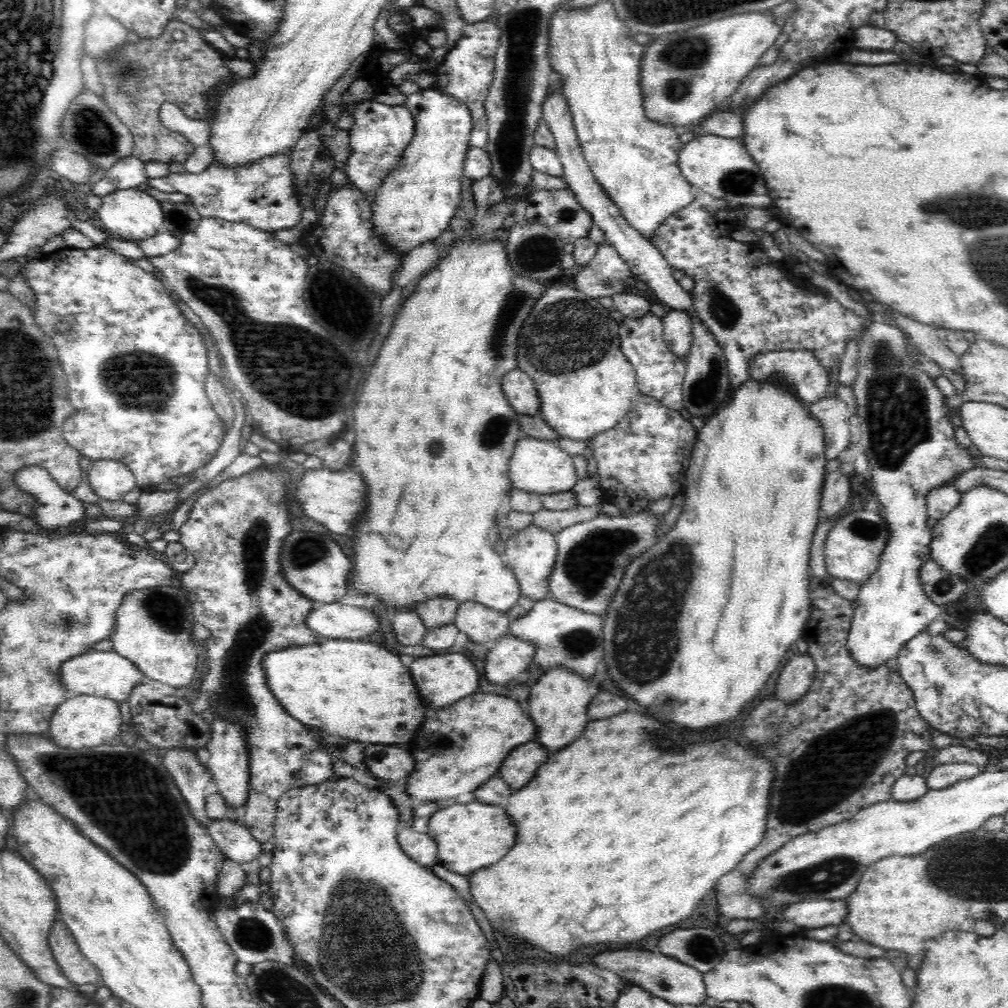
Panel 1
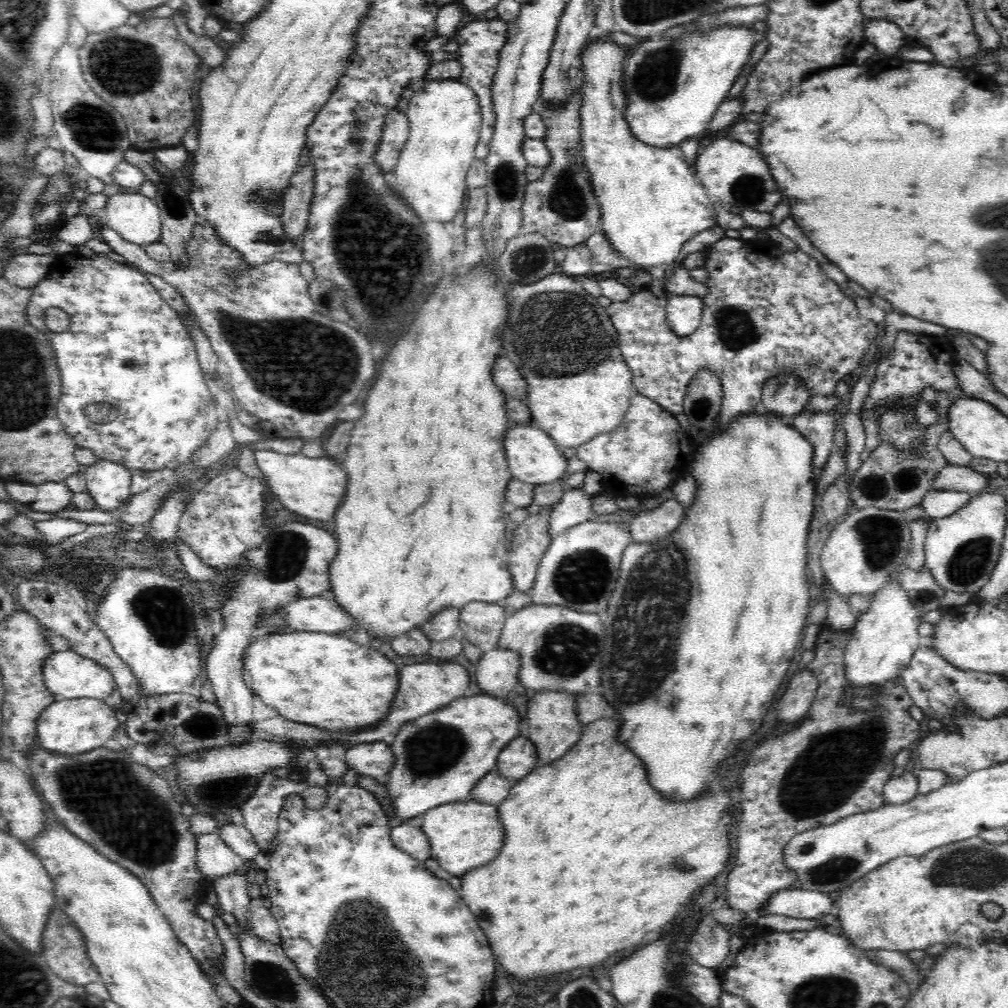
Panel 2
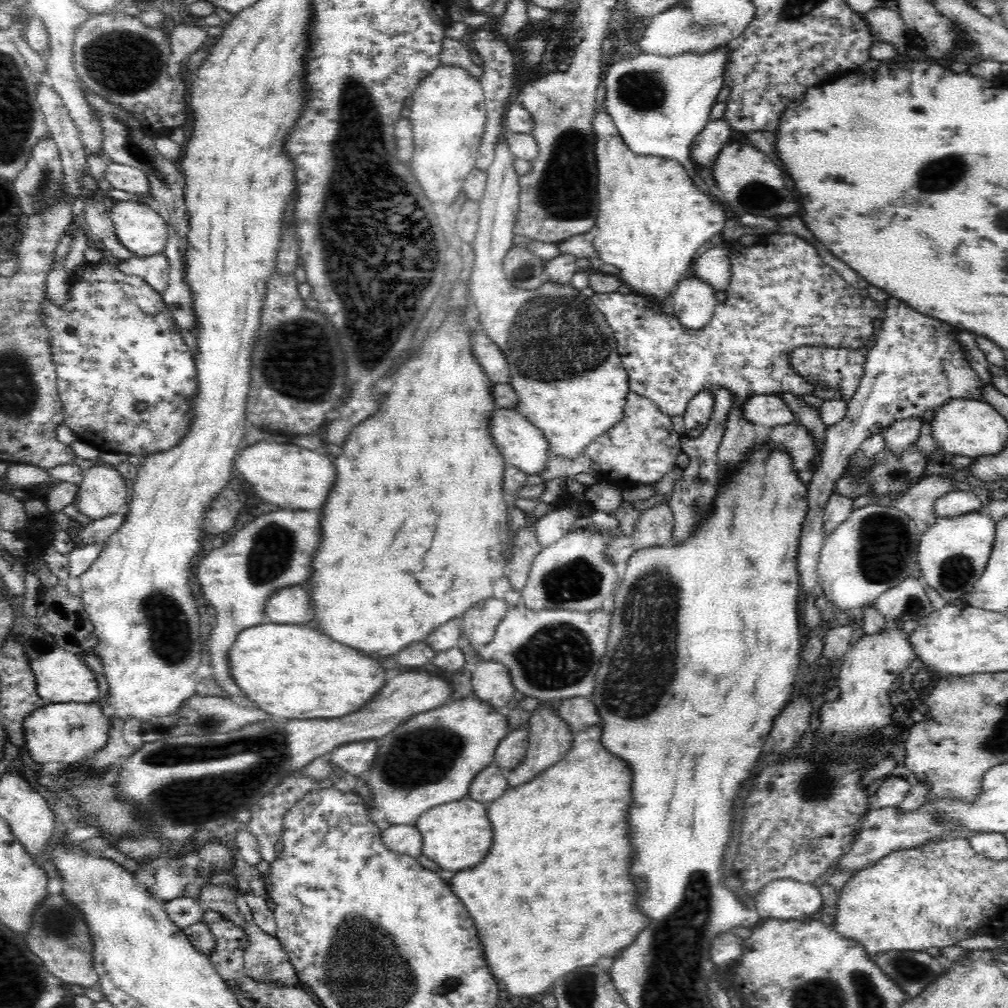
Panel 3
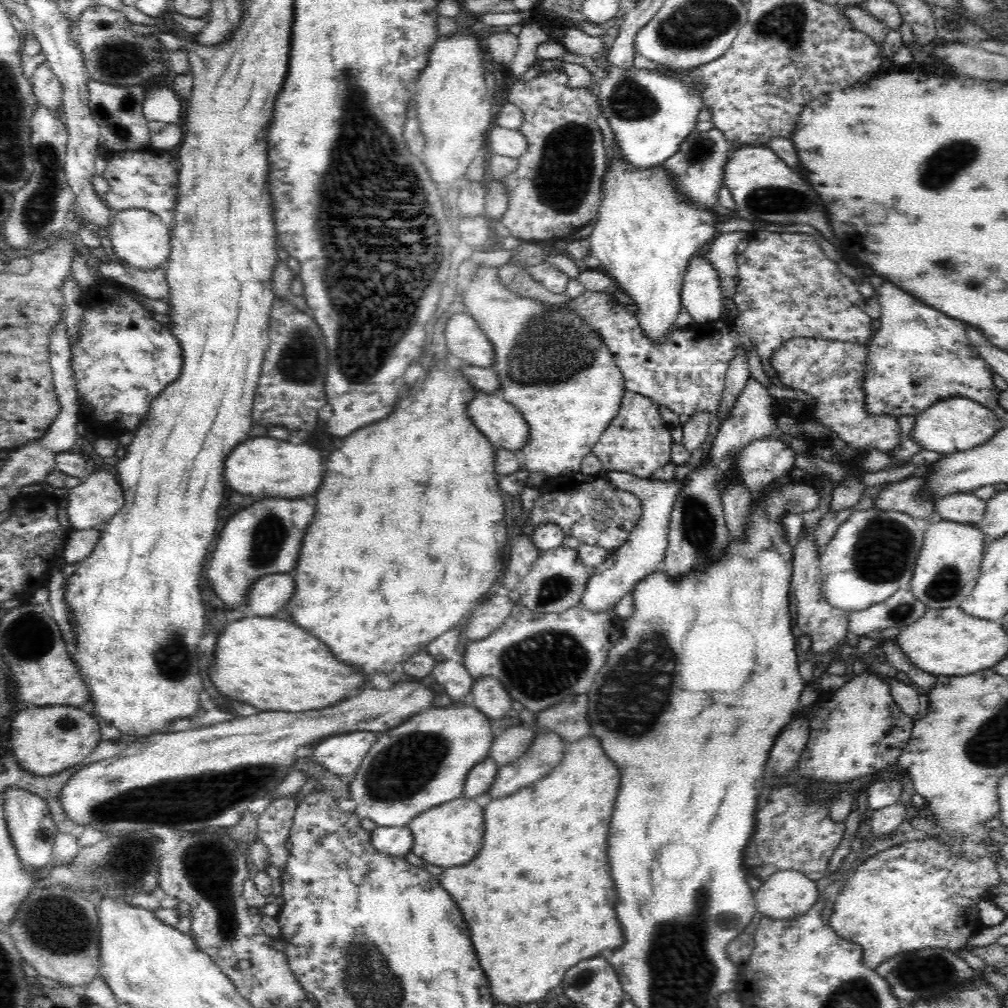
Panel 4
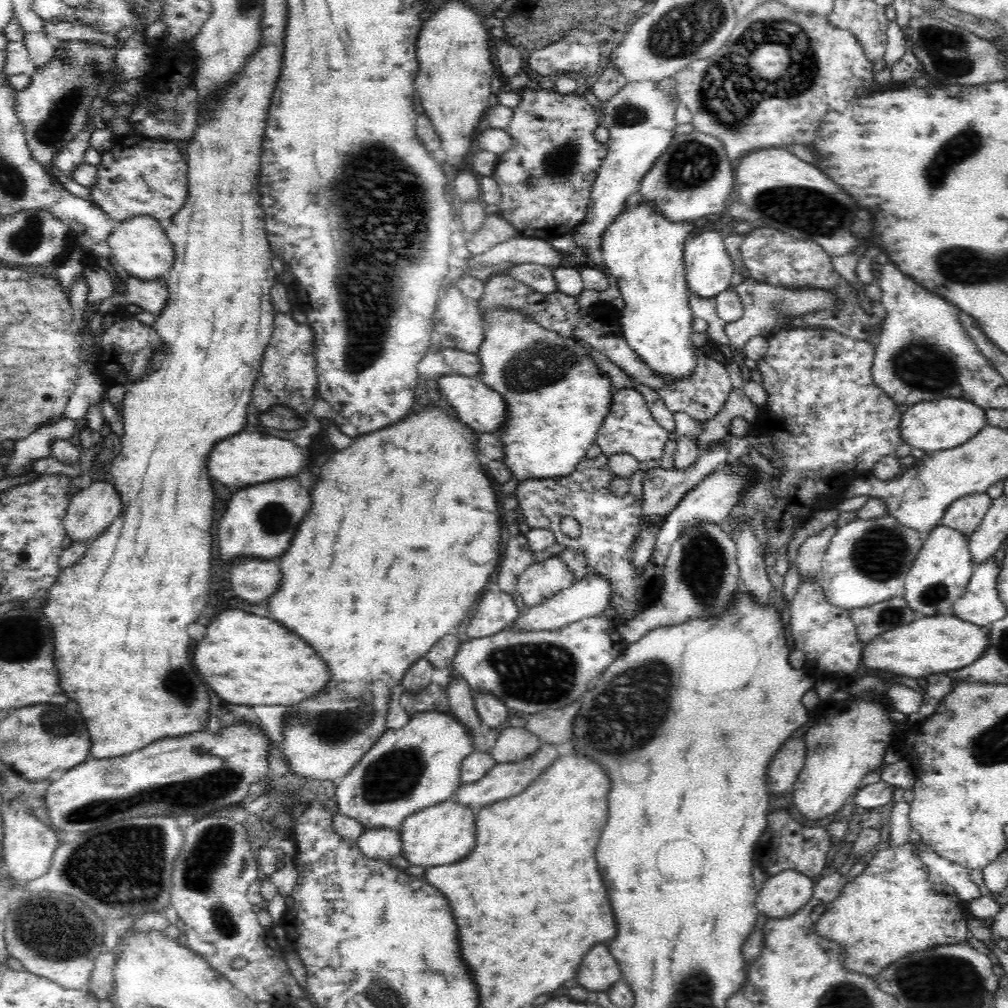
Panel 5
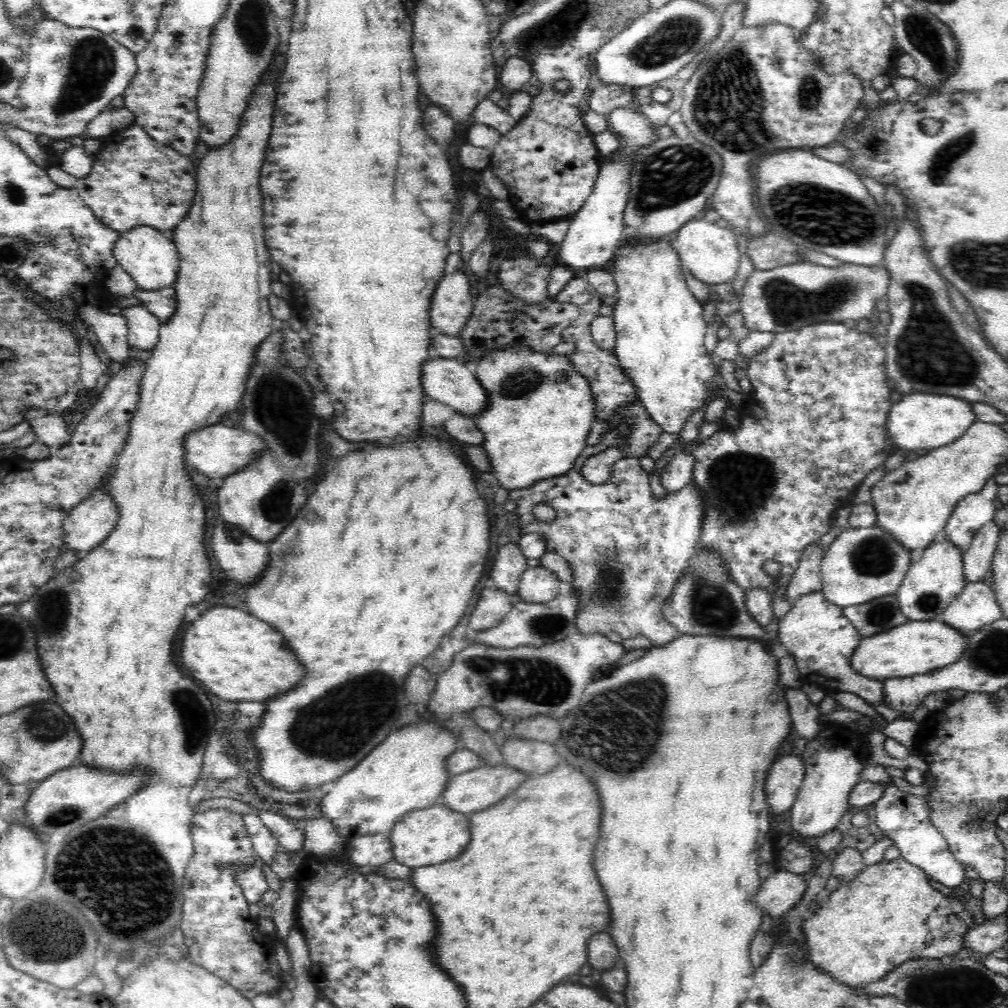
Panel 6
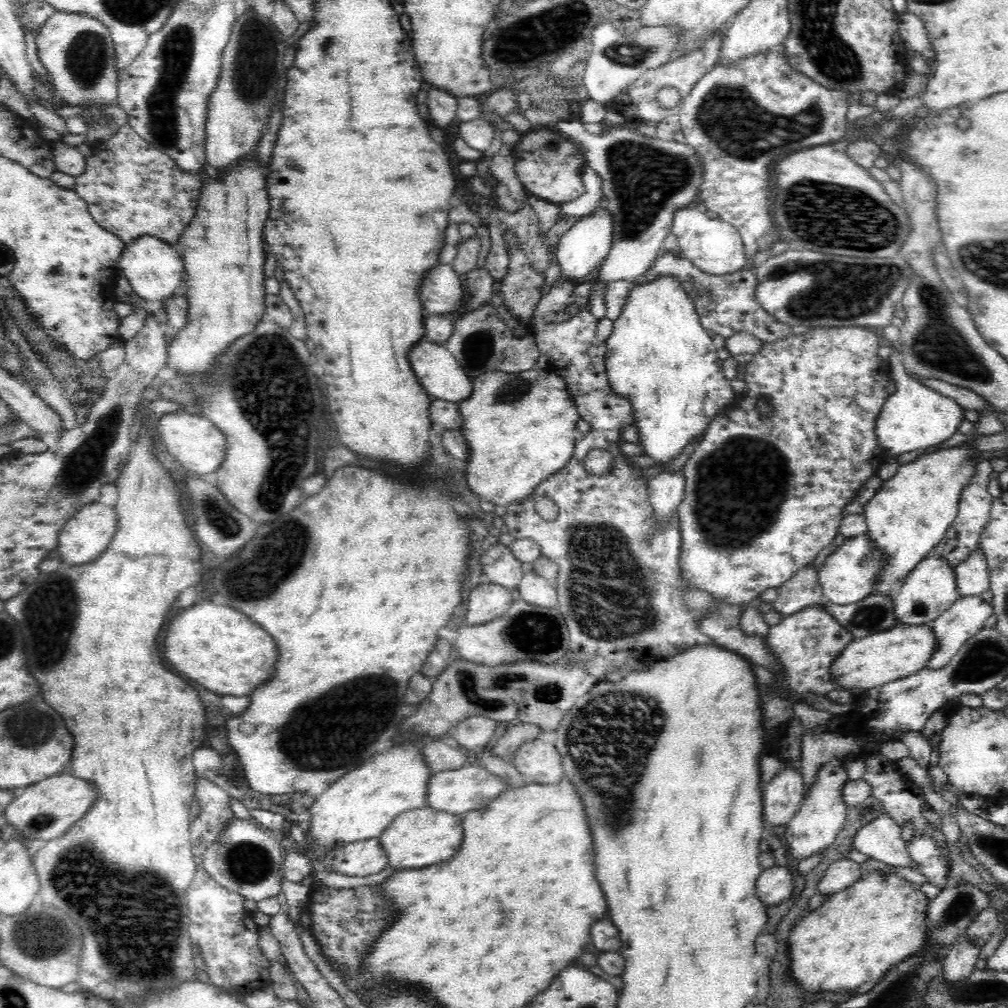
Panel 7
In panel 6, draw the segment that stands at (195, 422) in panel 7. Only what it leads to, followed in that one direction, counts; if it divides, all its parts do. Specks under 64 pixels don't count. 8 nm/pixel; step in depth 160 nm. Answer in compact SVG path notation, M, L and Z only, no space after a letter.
M221 423L190 431L183 438L185 462L206 477L224 478L247 467L262 451L266 443L256 434L240 428L228 427Z

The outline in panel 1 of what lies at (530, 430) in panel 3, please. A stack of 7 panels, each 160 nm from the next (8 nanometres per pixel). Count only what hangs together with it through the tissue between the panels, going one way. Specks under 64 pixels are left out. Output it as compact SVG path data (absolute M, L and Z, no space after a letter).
M521 437L517 440L513 455L509 460L511 486L514 489L538 494L570 491L574 484L578 482L572 457L556 441Z

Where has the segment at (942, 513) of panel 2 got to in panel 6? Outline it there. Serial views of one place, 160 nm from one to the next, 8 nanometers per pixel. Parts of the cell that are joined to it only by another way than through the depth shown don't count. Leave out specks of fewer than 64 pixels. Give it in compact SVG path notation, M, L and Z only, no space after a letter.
M992 477L986 481L982 490L962 498L947 520L941 537L949 540L962 551L968 550L976 532L984 524L993 521L997 511L994 507L994 499L997 498L997 484L994 479Z

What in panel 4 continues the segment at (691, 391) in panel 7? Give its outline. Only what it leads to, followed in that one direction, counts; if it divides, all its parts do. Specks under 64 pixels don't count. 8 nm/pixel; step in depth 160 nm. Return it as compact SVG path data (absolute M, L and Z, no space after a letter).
M619 152L616 153L602 182L604 201L601 202L596 224L589 237L591 252L600 261L599 270L617 281L620 290L634 300L638 306L635 317L642 333L654 345L666 341L674 331L676 320L683 309L680 298L688 264L694 255L706 249L706 244L711 242L716 234L716 214L690 205L690 202L677 192L678 187L673 176L663 167L663 163L651 168L634 168L621 158Z

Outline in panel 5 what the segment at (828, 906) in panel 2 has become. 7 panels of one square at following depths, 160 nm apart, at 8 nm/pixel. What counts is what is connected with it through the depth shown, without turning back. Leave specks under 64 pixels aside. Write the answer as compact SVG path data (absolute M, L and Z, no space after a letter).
M795 870L771 875L757 893L755 907L768 918L789 917L813 895L815 879Z

